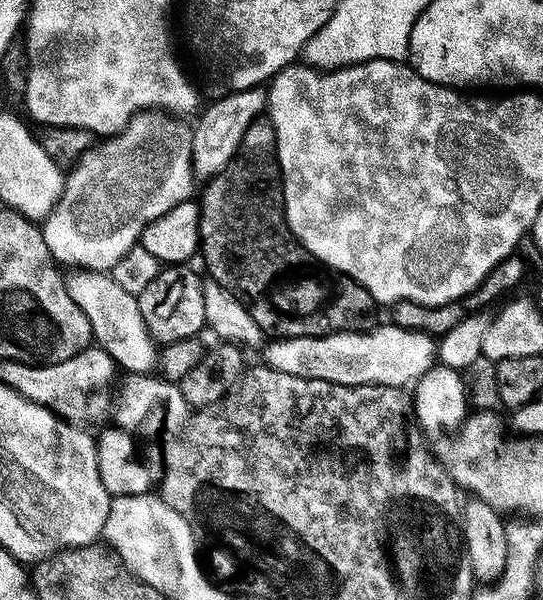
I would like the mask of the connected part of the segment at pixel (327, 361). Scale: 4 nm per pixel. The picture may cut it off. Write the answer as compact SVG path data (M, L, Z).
M392 322L387 328L375 327L369 332L331 332L329 336L297 336L291 340L274 338L265 345L265 363L284 374L296 374L309 380L327 380L333 384L372 384L384 388L401 388L417 382L436 364L435 337L425 332L397 328Z

